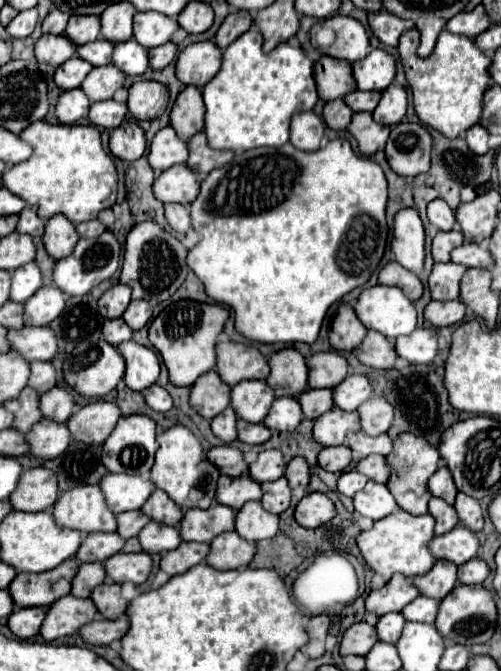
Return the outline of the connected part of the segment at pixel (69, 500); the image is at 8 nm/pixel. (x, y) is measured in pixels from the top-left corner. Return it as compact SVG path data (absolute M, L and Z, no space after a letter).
M80 485L64 491L54 503L56 525L82 533L116 531L116 515L108 509L98 485Z

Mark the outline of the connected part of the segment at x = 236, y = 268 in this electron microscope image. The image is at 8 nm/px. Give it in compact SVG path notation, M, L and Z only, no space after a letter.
M334 139L326 147L306 153L296 149L294 145L286 143L282 147L256 147L250 151L240 151L234 155L230 163L220 169L208 173L208 177L200 185L198 197L190 203L192 215L192 229L200 235L200 241L188 251L188 267L196 273L202 281L204 291L218 303L224 303L234 309L234 327L240 335L250 341L258 343L314 343L322 325L322 319L332 303L342 299L354 287L364 285L378 261L382 259L386 239L388 239L388 225L386 225L386 201L388 201L388 183L382 173L382 167L362 155L356 155L346 139Z

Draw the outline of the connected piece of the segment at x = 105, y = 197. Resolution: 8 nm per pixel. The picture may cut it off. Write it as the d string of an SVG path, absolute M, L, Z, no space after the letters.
M38 121L30 123L30 127L20 133L20 139L32 145L34 155L4 171L2 187L24 199L28 205L38 205L40 219L62 213L78 225L96 219L98 211L114 205L118 181L116 167L102 149L100 131L94 125L50 125Z

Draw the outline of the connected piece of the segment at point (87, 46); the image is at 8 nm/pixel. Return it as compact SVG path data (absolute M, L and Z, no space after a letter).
M96 39L94 43L84 43L76 49L76 55L88 63L92 63L94 67L100 65L108 65L112 61L112 49L114 45L108 43L106 39Z

